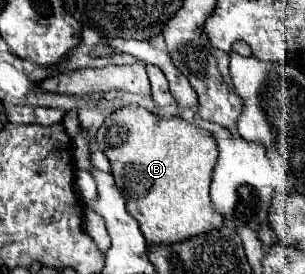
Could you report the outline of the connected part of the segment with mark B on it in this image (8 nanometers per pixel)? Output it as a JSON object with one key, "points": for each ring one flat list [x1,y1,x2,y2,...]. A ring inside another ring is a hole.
{"points":[[124,107,112,113,104,125,96,133,96,141,100,151,110,161,110,173,114,177,116,187,126,197,126,209,132,217,136,217,140,231,146,239,146,245,174,245,186,241,196,235,204,235,222,225,222,217,210,209,210,183,212,171,218,161,218,149,210,133,200,131,198,127,182,121,180,117,164,119,142,107],[186,169,206,169,206,177,200,173,192,173]]}

